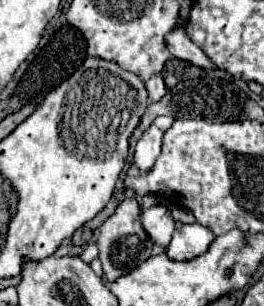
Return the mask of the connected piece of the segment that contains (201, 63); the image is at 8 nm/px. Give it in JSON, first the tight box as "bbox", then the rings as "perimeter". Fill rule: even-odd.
{"bbox":[166,27,214,69],"perimeter":[[[176,27],[172,29],[168,35],[166,35],[166,45],[170,49],[170,53],[176,57],[176,59],[182,59],[182,61],[188,61],[196,67],[202,67],[202,69],[214,69],[214,63],[210,61],[210,57],[198,47],[194,45],[188,35],[184,33],[182,27]]]}

